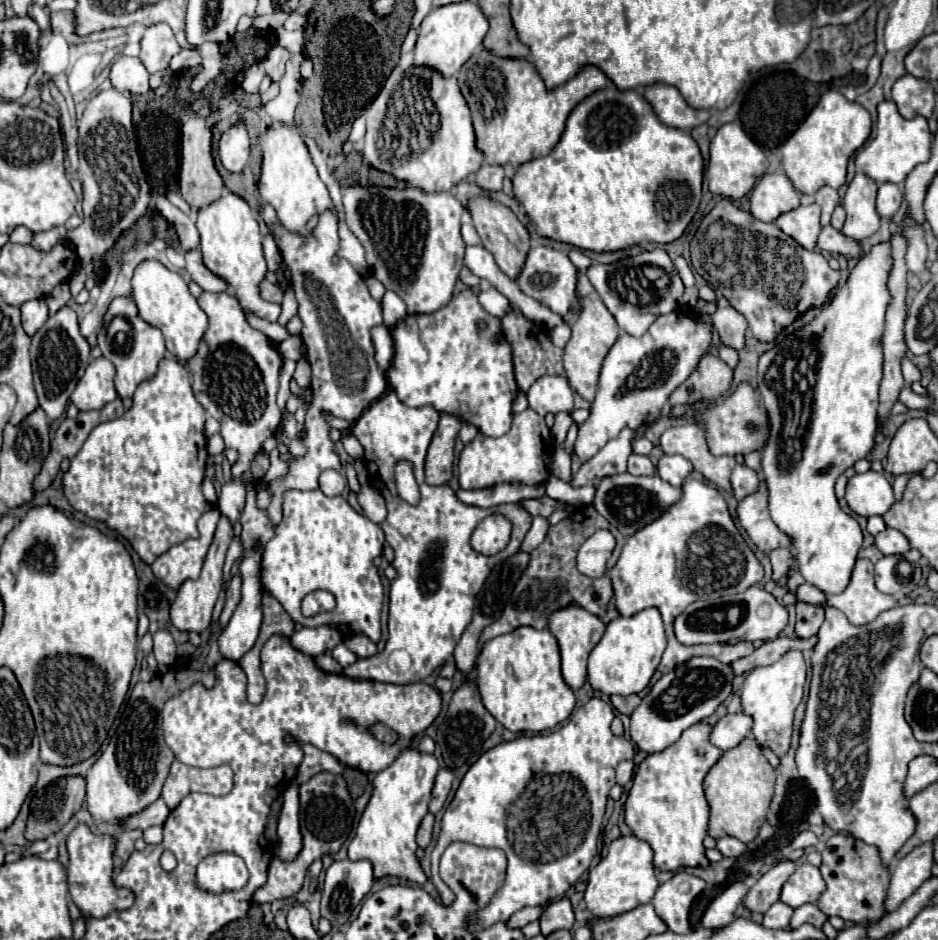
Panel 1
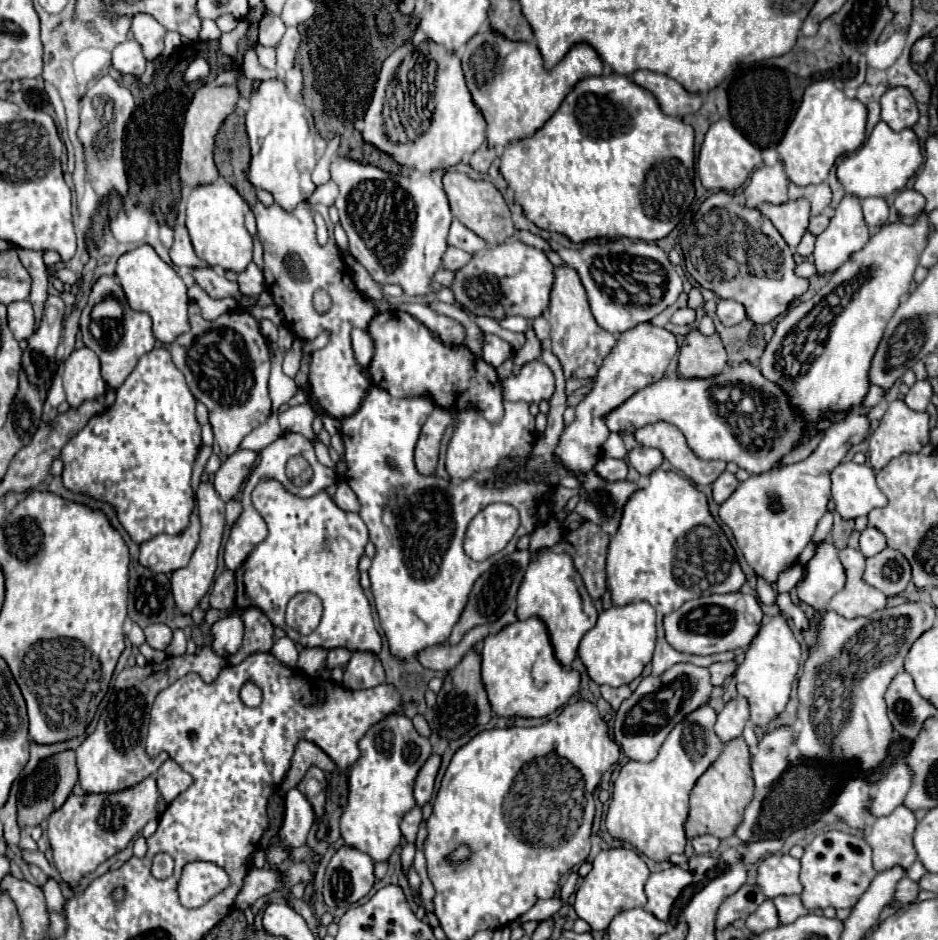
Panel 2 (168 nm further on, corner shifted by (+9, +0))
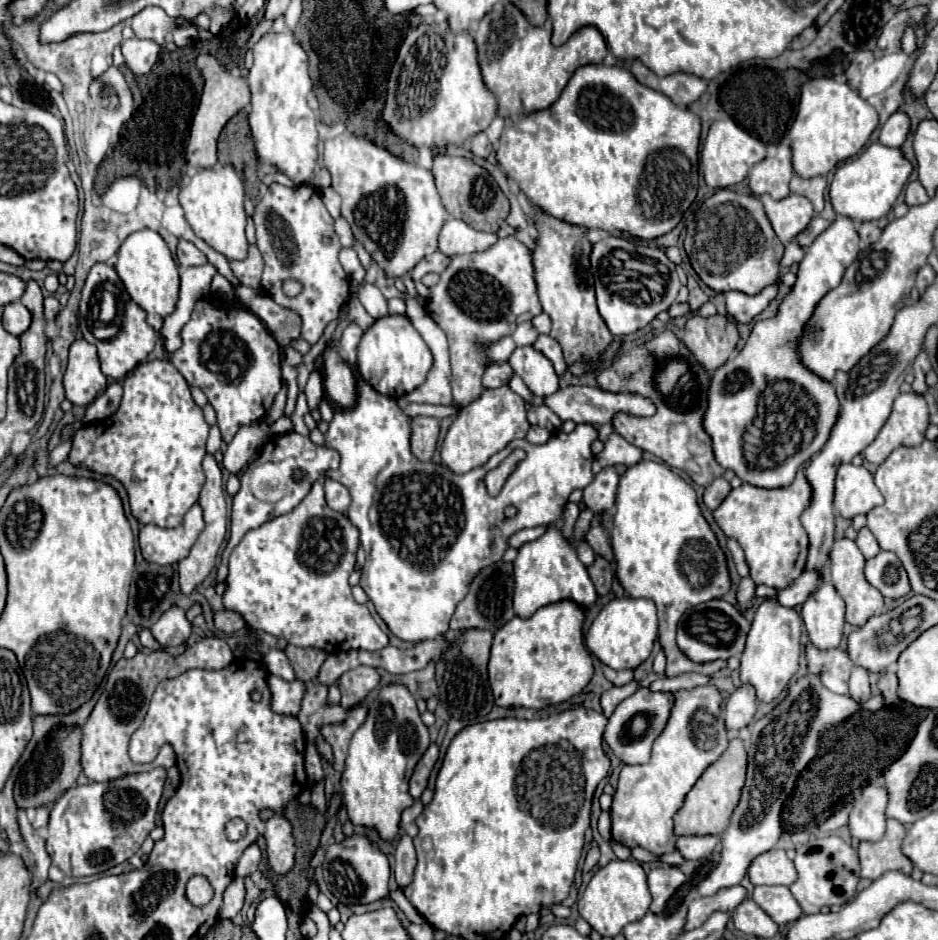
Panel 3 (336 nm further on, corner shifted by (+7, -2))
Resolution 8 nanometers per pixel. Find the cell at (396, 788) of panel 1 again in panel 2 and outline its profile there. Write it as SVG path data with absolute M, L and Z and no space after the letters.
M391 714L375 724L359 742L361 758L355 762L349 774L349 802L341 816L341 836L347 846L357 846L357 850L369 854L375 862L385 862L393 850L401 844L401 818L415 806L413 782L417 770L425 764L425 758L431 754L431 744L427 738L419 736L405 714Z

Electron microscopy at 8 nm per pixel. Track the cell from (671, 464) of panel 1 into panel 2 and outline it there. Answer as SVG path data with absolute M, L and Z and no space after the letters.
M641 446L641 448L631 450L631 452L627 454L627 460L629 460L629 464L631 464L643 478L649 478L649 474L651 474L653 470L661 468L661 464L663 464L665 458L663 458L663 454L661 454L659 450Z

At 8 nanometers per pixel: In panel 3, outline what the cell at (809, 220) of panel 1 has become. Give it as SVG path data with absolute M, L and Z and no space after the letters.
M789 194L783 200L773 200L771 196L761 196L767 218L777 234L777 238L787 244L791 242L803 228L807 228L813 218L813 204L805 196Z

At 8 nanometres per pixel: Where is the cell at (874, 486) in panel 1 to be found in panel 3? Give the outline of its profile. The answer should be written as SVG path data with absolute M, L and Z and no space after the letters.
M841 464L835 480L835 512L843 518L867 514L871 508L883 504L873 476L863 466Z

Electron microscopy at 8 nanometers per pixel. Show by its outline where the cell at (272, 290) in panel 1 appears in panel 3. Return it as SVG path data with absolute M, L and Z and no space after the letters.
M249 244L247 256L243 260L233 260L231 270L241 280L241 284L257 290L261 286L261 272L263 272L263 258L257 246Z

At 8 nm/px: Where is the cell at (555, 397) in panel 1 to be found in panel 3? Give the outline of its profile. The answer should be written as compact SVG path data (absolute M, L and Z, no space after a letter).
M531 346L515 348L509 364L535 396L545 398L559 390L559 378L555 374L555 368L551 360L543 356L543 352L535 352L535 348Z

